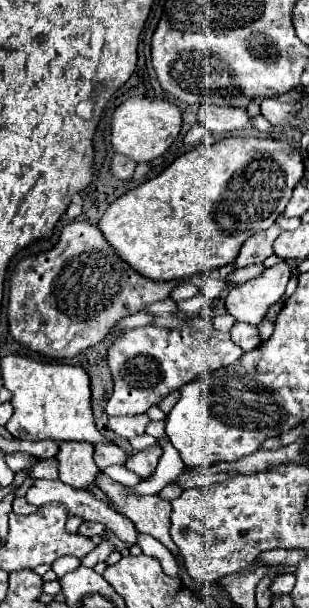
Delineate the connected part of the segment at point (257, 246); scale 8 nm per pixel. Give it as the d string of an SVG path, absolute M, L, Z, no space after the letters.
M272 225L268 231L260 231L256 235L252 235L240 249L240 255L234 261L234 269L242 269L254 263L264 261L266 257L270 257L274 253L272 243L274 239L280 235L280 225Z

